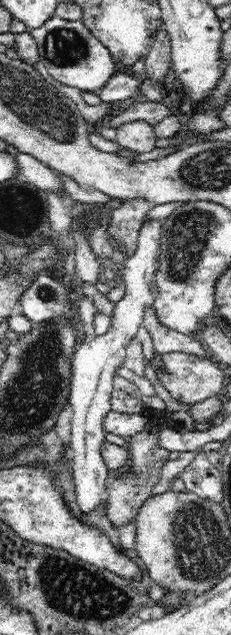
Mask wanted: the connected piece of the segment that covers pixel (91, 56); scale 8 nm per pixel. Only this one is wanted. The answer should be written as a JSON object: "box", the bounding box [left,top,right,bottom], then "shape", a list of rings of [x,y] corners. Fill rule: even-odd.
{"box":[28,16,117,93],"shape":[[[51,16],[41,28],[28,31],[36,40],[40,61],[46,66],[49,74],[67,86],[74,86],[84,92],[97,93],[97,90],[101,90],[103,84],[107,84],[109,78],[117,72],[109,49],[95,38],[82,21]]]}

